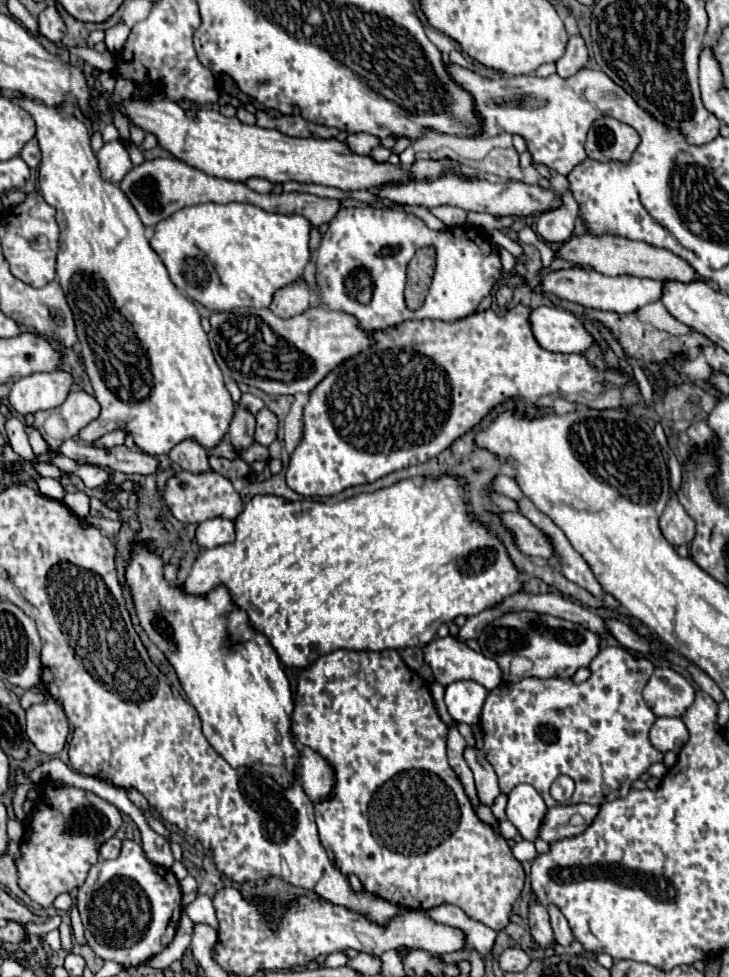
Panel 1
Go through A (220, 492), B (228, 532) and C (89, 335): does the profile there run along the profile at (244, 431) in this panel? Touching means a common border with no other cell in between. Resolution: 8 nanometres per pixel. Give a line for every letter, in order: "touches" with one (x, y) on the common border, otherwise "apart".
A: apart
B: apart
C: touches (230, 421)

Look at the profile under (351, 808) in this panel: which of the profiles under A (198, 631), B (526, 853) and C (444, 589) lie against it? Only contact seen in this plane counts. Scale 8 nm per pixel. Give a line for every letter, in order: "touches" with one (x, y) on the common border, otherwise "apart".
A: touches (291, 722)
B: touches (514, 856)
C: touches (347, 649)

